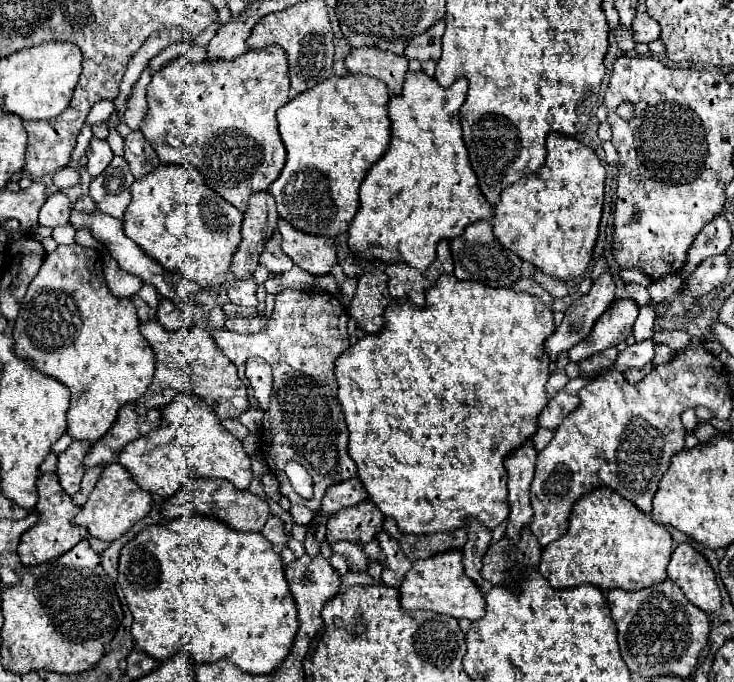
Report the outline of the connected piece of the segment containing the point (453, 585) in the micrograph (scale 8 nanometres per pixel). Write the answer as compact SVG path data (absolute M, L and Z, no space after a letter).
M459 549L415 561L411 571L405 575L405 581L399 591L401 591L401 607L405 611L433 611L455 619L465 617L469 621L477 621L485 615L485 597L483 593L479 593L477 585L465 575L463 557Z

